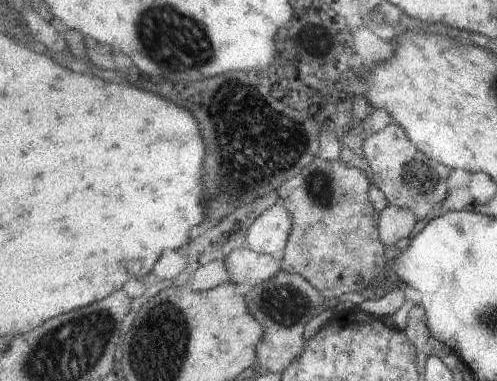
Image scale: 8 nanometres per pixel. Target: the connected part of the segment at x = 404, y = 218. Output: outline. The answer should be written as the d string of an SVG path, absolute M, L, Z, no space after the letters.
M389 204L380 211L379 230L383 240L383 244L391 250L391 254L395 251L395 244L401 238L407 238L417 224L417 216L409 210L409 208L399 208Z

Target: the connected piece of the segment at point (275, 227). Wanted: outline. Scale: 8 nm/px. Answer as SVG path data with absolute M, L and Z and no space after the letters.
M281 202L273 205L255 220L251 230L247 232L247 244L257 254L271 256L275 252L281 252L287 246L293 220L287 208Z

